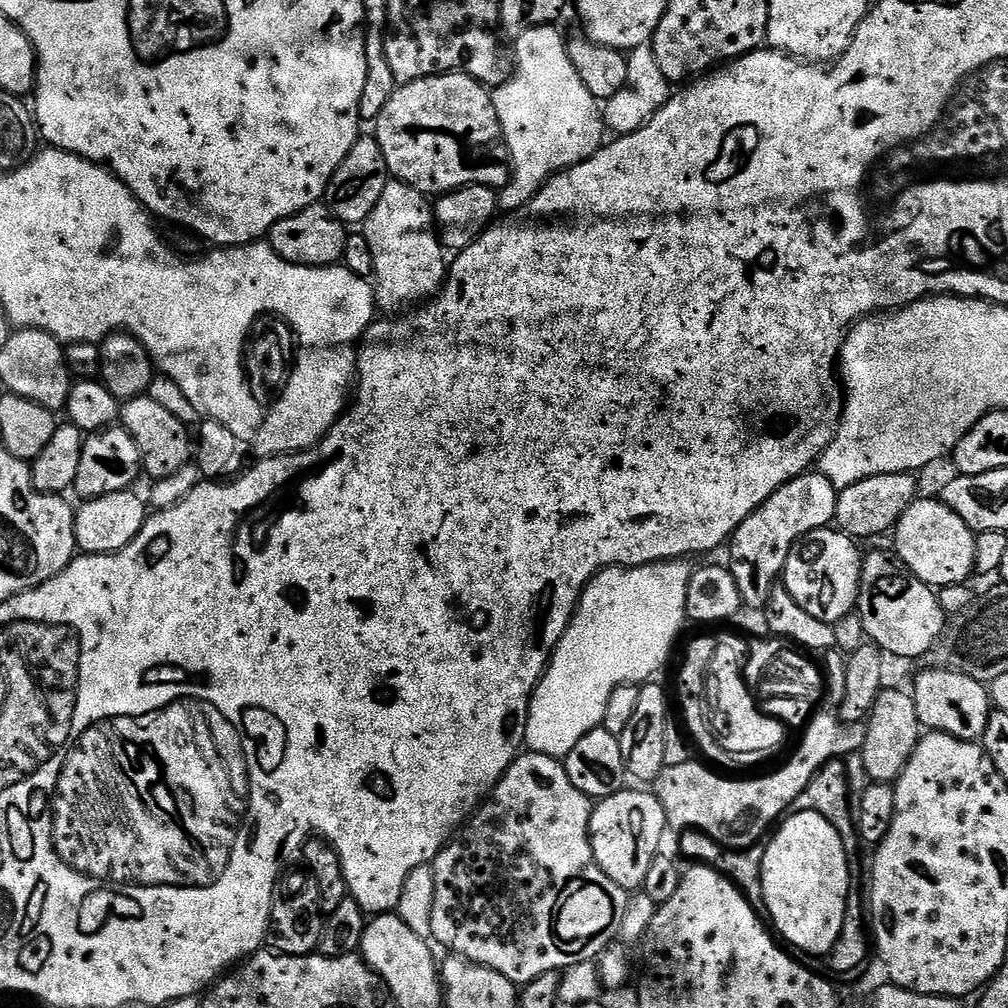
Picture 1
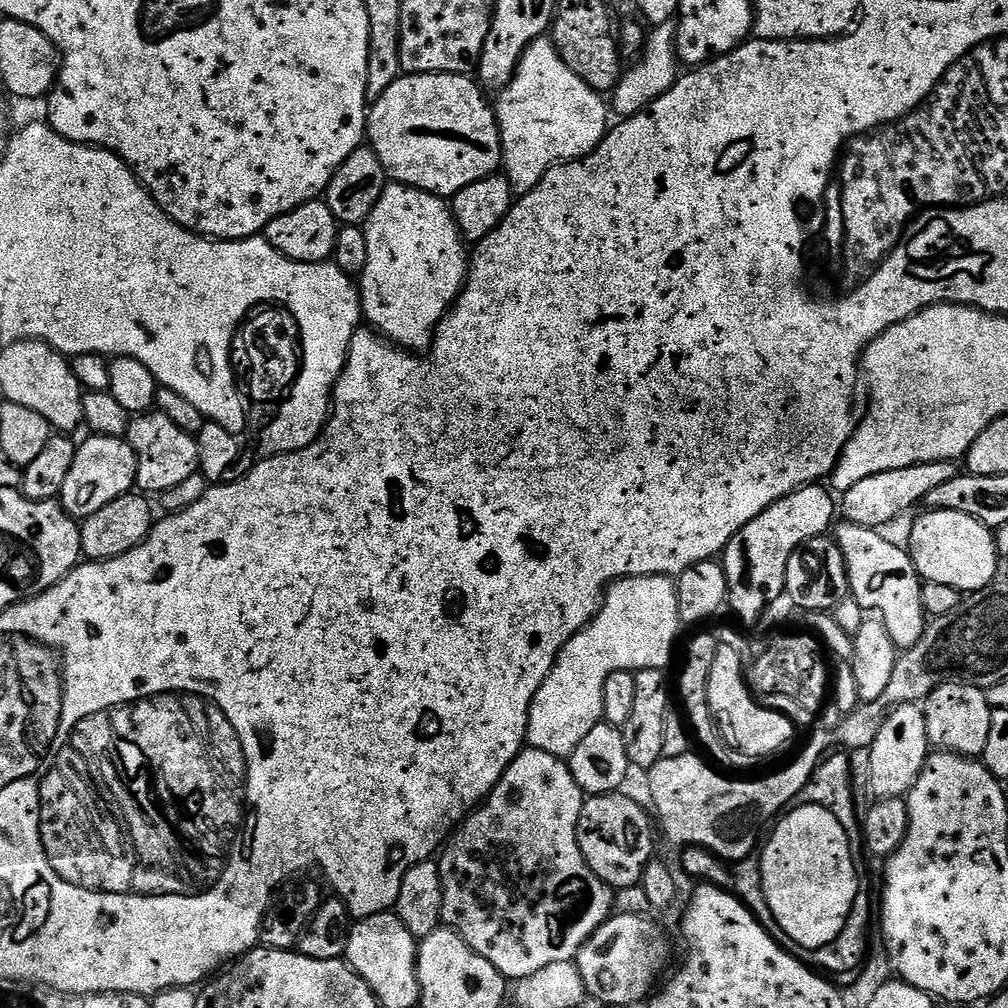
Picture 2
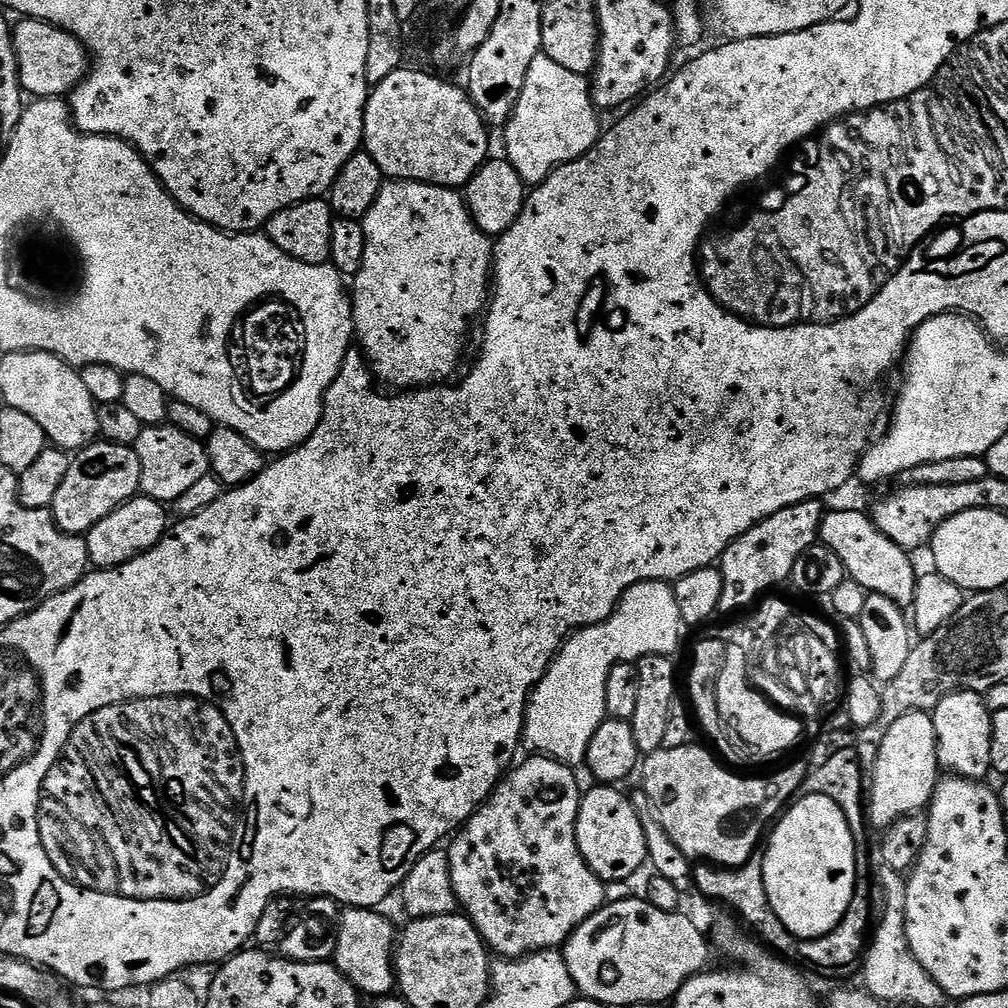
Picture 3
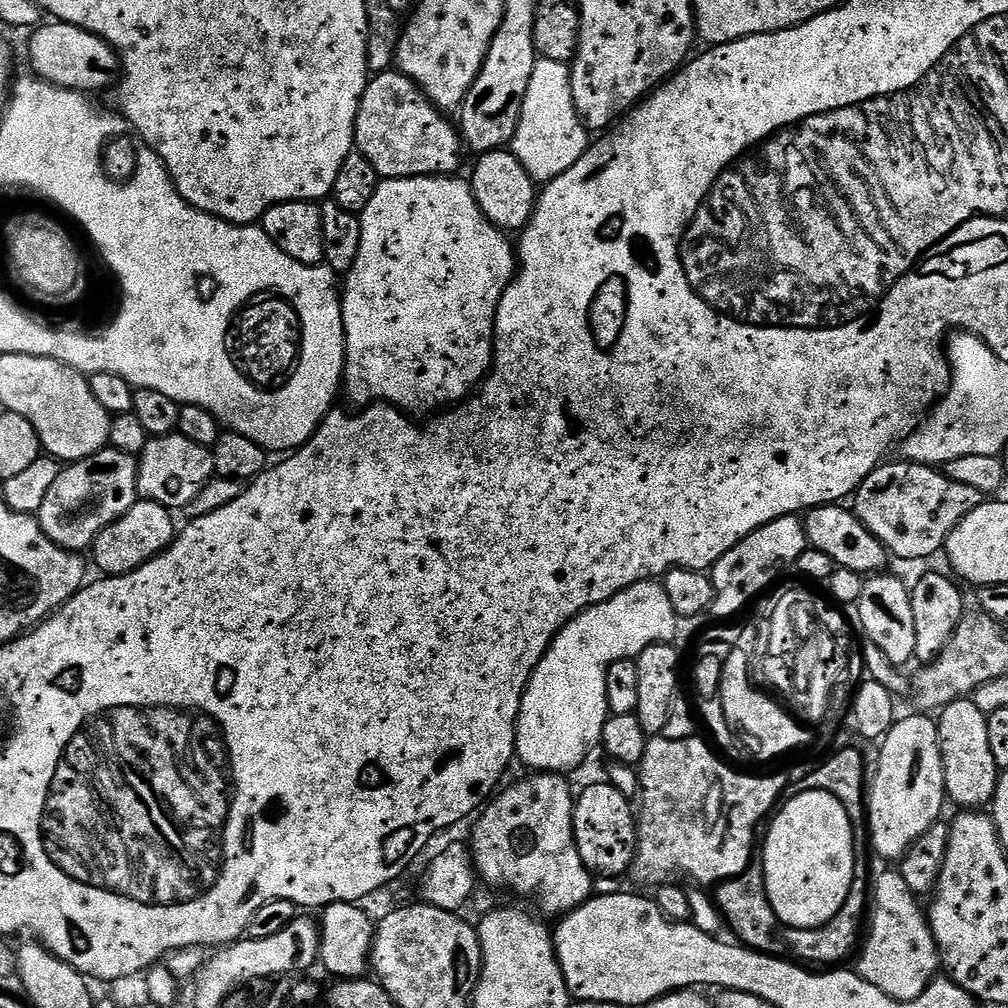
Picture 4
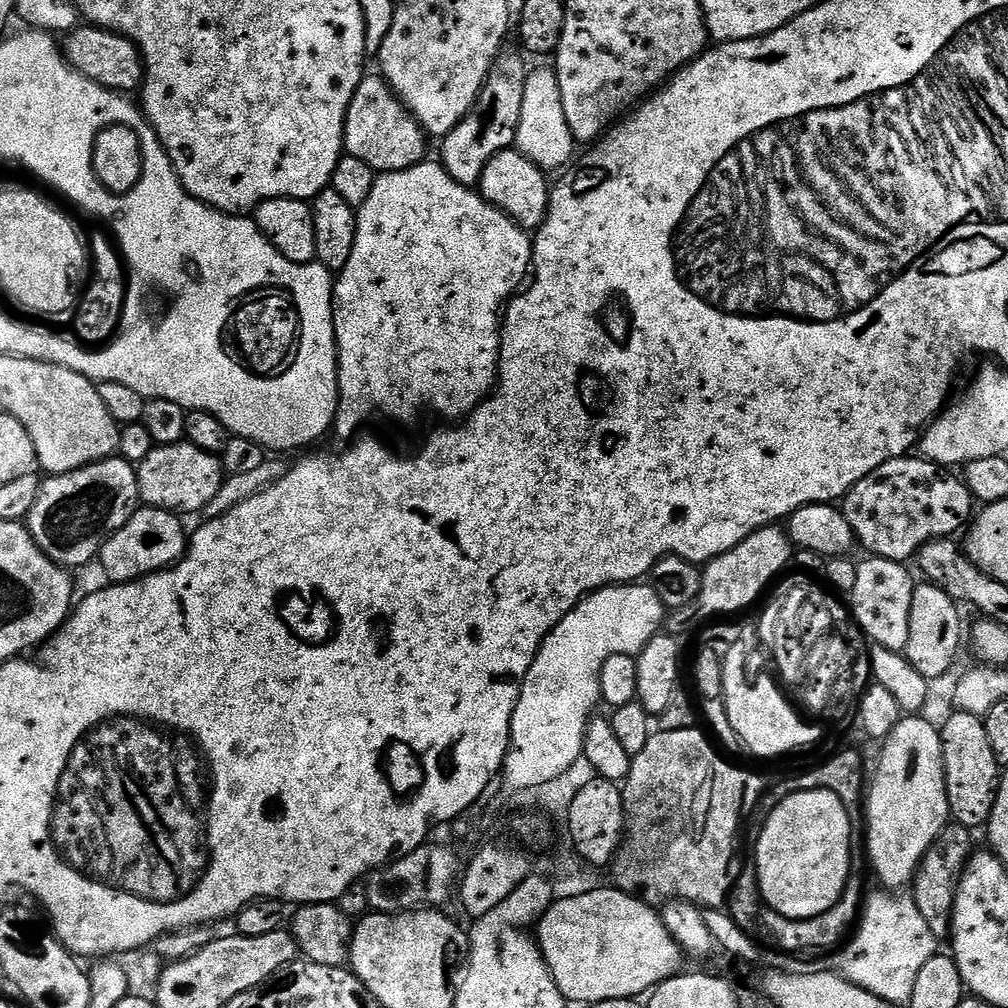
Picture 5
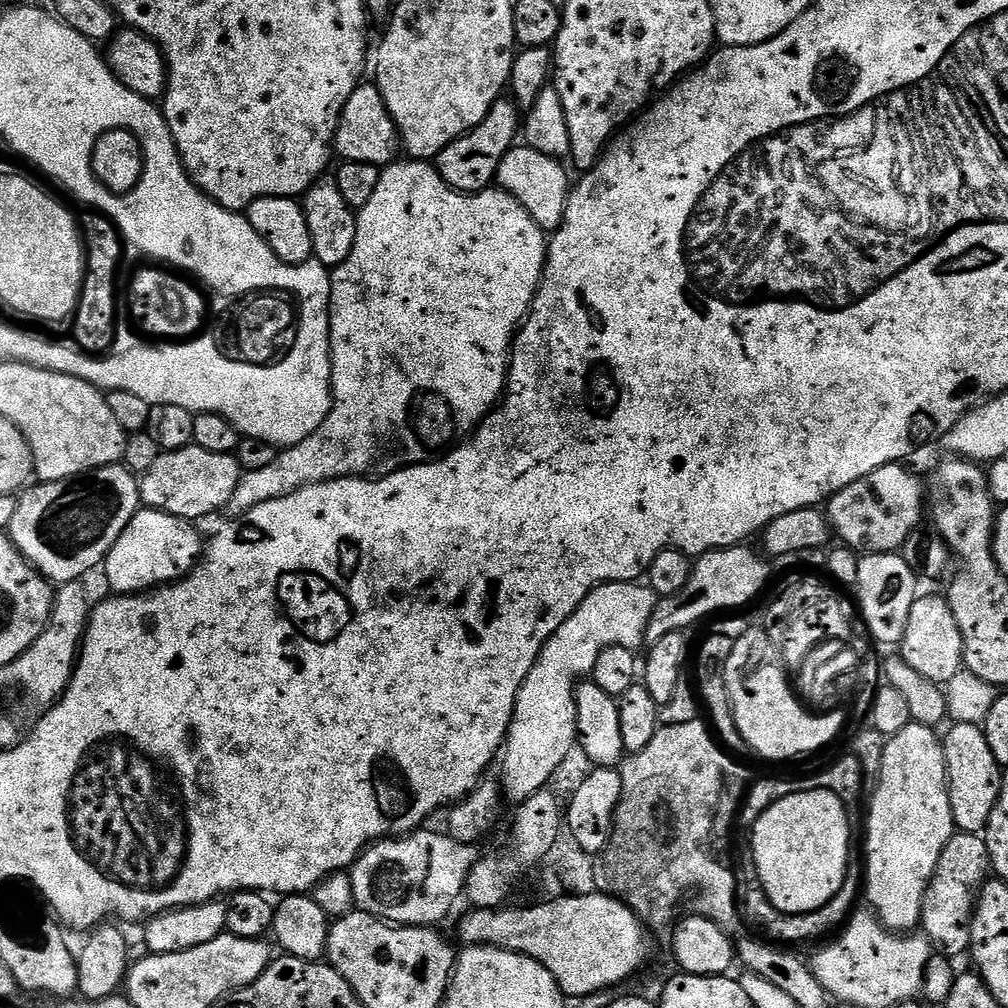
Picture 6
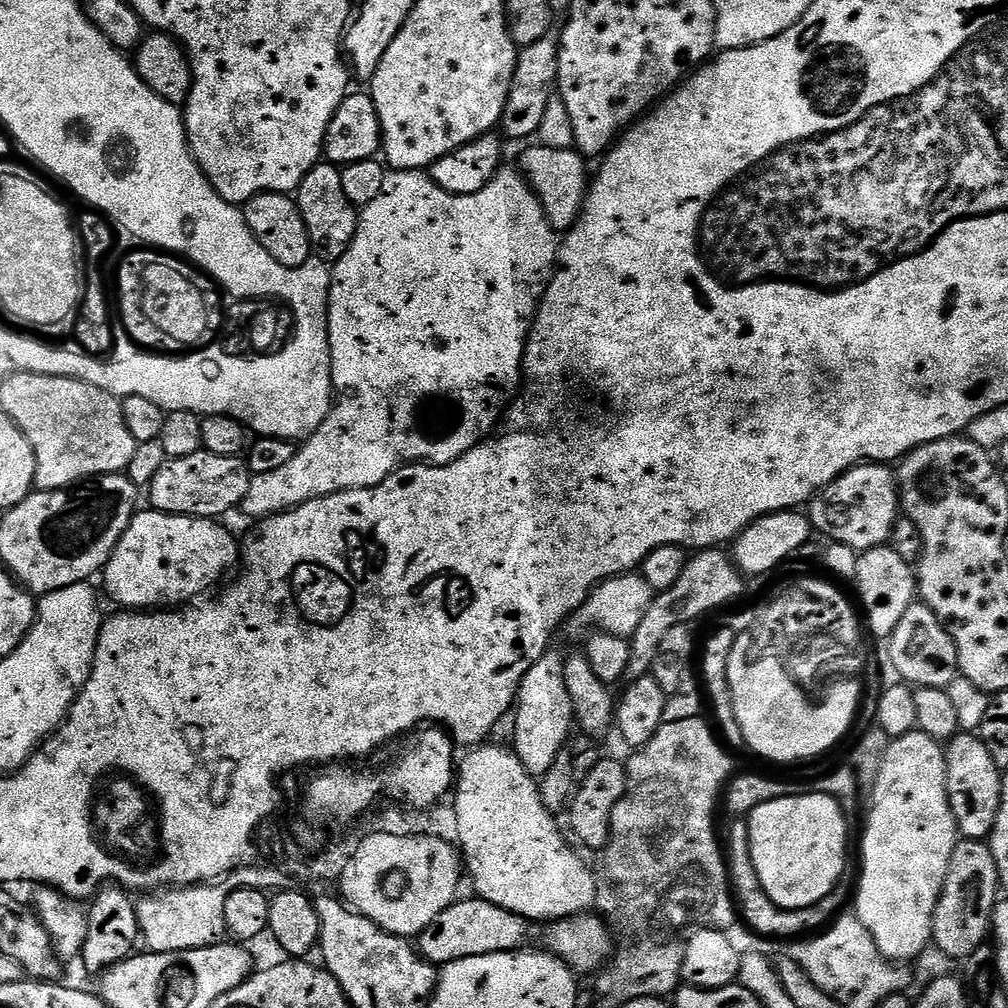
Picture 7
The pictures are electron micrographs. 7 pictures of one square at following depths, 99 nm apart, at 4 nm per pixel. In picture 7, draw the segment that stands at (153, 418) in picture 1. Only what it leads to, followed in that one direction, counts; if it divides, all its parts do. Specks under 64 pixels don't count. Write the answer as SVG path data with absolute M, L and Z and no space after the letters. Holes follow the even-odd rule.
M203 450L186 458L167 460L154 474L150 485L151 507L158 512L169 512L175 516L203 516L224 518L228 511L239 509L246 490L250 490L253 473L240 456L222 458L222 454L210 454Z

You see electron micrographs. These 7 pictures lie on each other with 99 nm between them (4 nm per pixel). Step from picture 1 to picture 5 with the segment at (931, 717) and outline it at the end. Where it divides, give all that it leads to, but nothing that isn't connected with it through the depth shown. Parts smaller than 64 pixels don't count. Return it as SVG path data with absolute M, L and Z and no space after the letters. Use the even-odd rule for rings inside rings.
M953 711L951 715L940 728L948 810L951 819L963 828L983 829L994 810L996 792L1000 789L1002 765L994 758L994 750L990 750L986 726L981 717L958 711Z

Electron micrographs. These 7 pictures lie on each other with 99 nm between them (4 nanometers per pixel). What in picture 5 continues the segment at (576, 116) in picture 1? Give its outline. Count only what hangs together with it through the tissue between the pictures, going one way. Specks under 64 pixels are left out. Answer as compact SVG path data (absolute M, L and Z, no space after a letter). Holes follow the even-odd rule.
M533 67L528 73L526 90L522 90L522 114L518 122L515 147L526 158L530 158L530 162L545 170L563 169L569 163L567 160L571 158L572 151L578 148L578 142L566 122L566 110L562 110L562 90L551 67Z

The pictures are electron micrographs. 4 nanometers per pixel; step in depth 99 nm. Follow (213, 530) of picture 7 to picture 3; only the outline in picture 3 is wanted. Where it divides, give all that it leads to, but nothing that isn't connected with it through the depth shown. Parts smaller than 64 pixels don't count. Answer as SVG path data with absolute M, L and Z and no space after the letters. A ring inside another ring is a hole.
M137 494L125 504L118 505L86 534L89 565L96 570L117 568L148 552L168 531L170 527L168 516L170 517L170 512L165 505L143 494Z

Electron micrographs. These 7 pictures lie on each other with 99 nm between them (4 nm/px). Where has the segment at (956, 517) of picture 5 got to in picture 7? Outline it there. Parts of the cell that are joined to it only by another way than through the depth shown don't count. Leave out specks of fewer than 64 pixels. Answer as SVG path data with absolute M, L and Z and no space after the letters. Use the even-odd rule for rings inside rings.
M861 462L854 468L843 472L834 482L825 484L806 505L806 515L813 529L820 532L834 544L845 544L859 554L869 552L871 548L883 548L891 541L892 531L898 517L901 515L898 480L893 469L880 462Z

